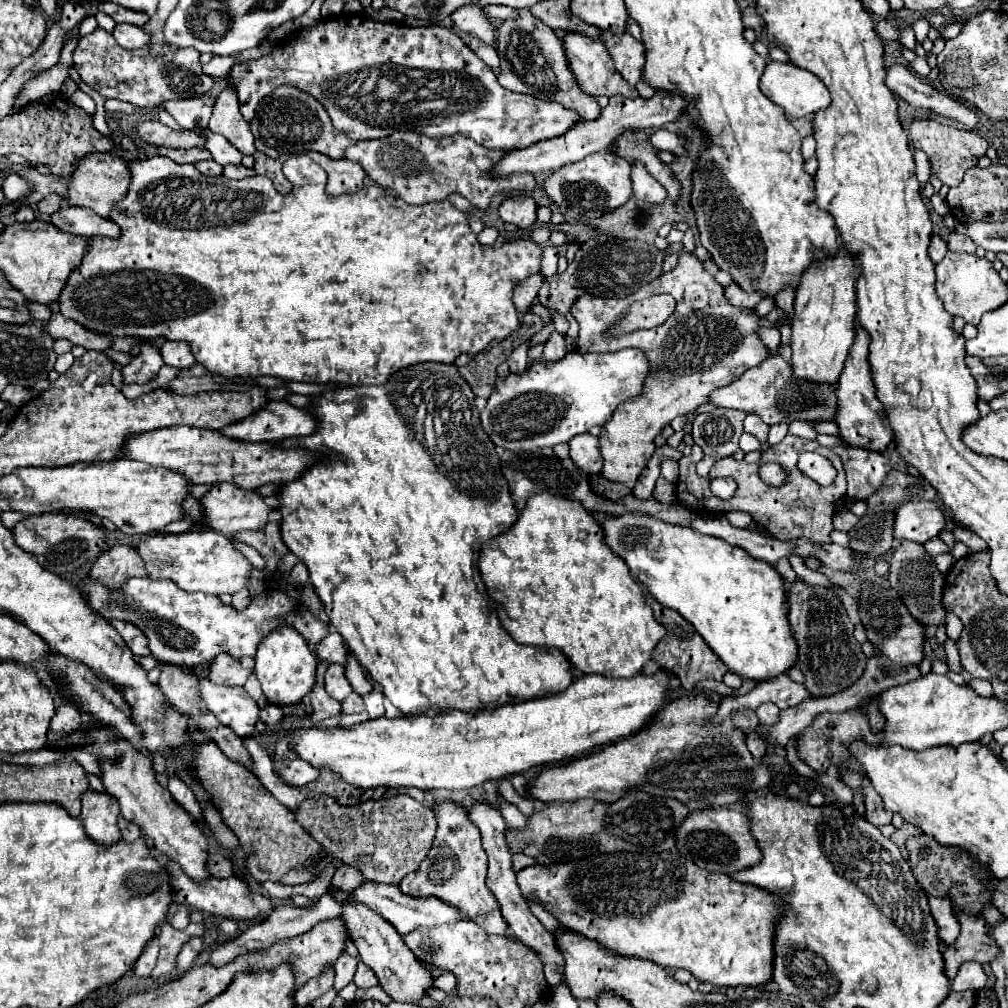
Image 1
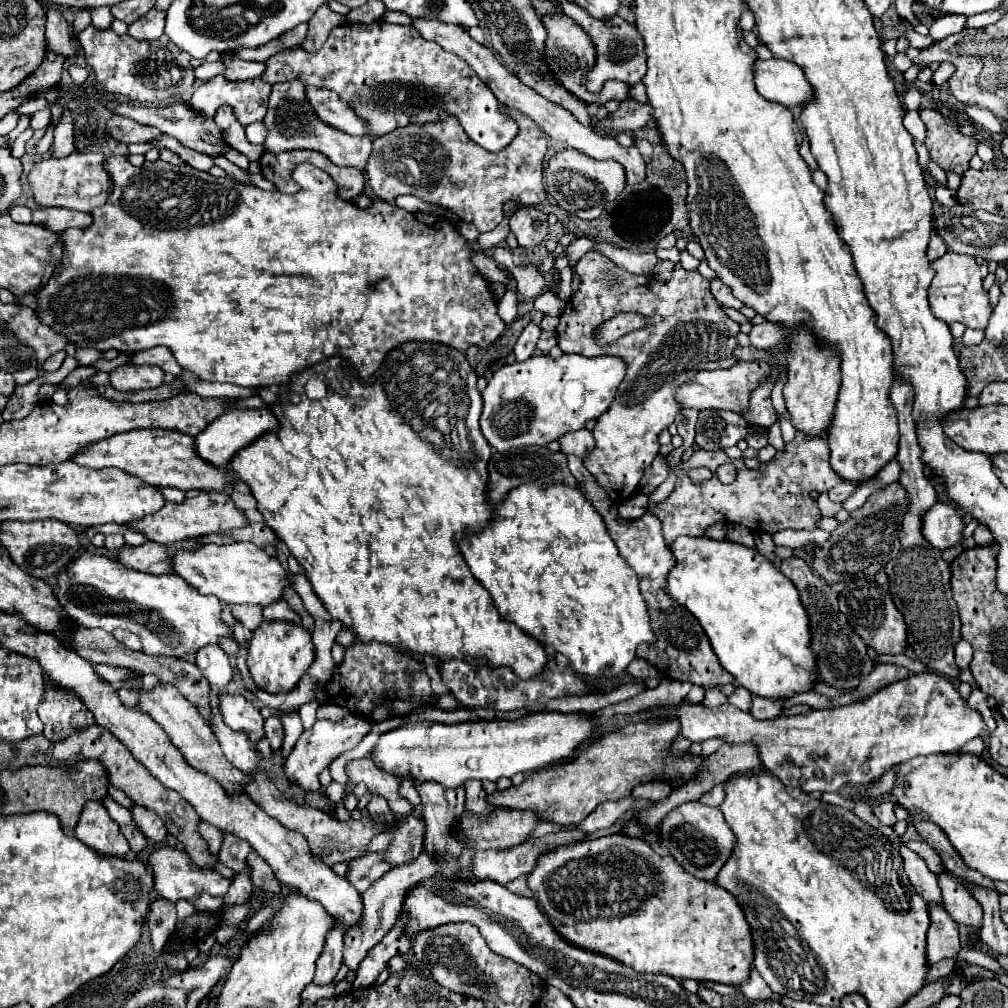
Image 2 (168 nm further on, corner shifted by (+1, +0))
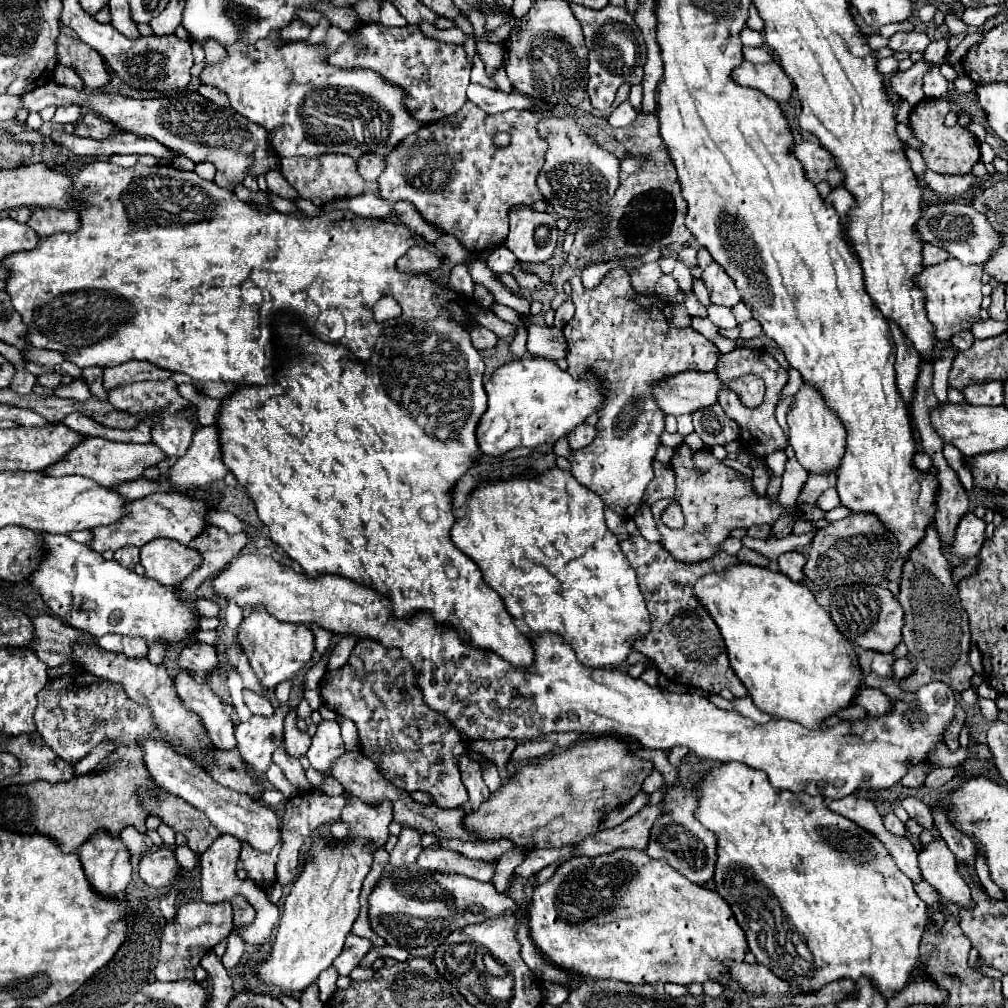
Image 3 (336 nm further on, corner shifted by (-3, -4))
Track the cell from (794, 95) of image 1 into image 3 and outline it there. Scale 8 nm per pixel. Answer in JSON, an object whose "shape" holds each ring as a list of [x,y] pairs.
{"shape":[[[744,61],[732,71],[732,79],[742,87],[752,87],[762,91],[766,97],[778,103],[788,101],[792,95],[792,81],[776,61],[764,65]]]}

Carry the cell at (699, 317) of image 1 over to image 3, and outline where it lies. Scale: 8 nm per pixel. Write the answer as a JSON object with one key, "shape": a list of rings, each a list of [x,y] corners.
{"shape":[[[612,269],[596,289],[582,287],[578,275],[570,279],[572,285],[572,303],[576,307],[574,317],[564,327],[566,341],[570,345],[568,371],[574,379],[582,379],[586,373],[594,373],[596,379],[602,381],[602,407],[598,409],[596,423],[596,439],[578,451],[570,453],[572,475],[580,485],[594,491],[608,509],[612,509],[620,517],[634,517],[642,503],[642,495],[652,481],[652,461],[656,449],[660,445],[660,433],[664,431],[664,415],[658,411],[650,395],[650,383],[664,379],[668,375],[676,375],[680,371],[714,371],[718,361],[718,347],[702,337],[692,327],[676,329],[672,325],[672,307],[670,303],[660,301],[656,295],[638,295],[632,289],[630,275],[624,269]]]}

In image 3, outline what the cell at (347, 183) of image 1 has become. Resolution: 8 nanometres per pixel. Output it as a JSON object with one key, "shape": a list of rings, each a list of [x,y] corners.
{"shape":[[[322,155],[318,159],[282,157],[280,173],[298,191],[302,199],[312,201],[316,207],[324,207],[326,203],[340,199],[340,197],[362,195],[362,189],[364,189],[364,179],[356,171],[356,159],[348,155]]]}

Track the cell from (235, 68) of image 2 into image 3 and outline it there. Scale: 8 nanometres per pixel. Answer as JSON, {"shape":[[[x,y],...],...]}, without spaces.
{"shape":[[[212,39],[204,41],[204,51],[206,51],[206,63],[208,65],[214,63],[214,61],[218,61],[218,59],[222,59],[222,57],[226,57],[224,49],[216,41],[212,41]]]}

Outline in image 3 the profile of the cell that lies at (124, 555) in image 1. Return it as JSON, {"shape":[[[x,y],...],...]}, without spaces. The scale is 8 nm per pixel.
{"shape":[[[152,539],[142,547],[140,557],[146,577],[168,587],[178,587],[196,567],[202,565],[202,555],[198,555],[196,549],[172,539]]]}

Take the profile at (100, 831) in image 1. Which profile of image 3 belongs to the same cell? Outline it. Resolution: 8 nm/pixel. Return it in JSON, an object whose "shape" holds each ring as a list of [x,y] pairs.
{"shape":[[[96,835],[80,847],[80,863],[92,889],[102,897],[114,899],[130,883],[130,853],[120,839]]]}

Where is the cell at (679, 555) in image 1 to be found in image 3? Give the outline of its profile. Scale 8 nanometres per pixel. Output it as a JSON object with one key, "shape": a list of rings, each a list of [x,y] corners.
{"shape":[[[740,563],[728,567],[724,573],[704,575],[694,585],[694,595],[698,595],[718,623],[728,647],[730,665],[746,685],[748,695],[758,709],[776,719],[796,721],[808,729],[824,729],[828,717],[854,705],[866,675],[862,673],[854,645],[842,637],[830,615],[816,603],[814,593],[806,585],[792,581],[780,571]]]}

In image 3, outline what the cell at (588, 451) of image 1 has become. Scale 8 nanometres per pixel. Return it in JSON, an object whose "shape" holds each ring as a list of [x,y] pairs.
{"shape":[[[582,423],[568,433],[568,443],[572,449],[582,449],[582,447],[590,445],[594,441],[594,437],[596,437],[596,429],[588,423]]]}

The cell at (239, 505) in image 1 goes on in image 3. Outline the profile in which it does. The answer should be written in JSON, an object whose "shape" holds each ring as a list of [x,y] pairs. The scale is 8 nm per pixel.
{"shape":[[[148,495],[146,499],[126,503],[124,507],[126,515],[118,523],[92,529],[90,549],[94,549],[96,553],[104,553],[104,551],[118,551],[120,547],[126,545],[144,547],[150,539],[156,537],[166,537],[188,545],[188,539],[192,539],[194,535],[198,535],[198,531],[202,531],[202,527],[206,527],[204,513],[208,511],[208,507],[202,501],[196,501],[188,495]]]}

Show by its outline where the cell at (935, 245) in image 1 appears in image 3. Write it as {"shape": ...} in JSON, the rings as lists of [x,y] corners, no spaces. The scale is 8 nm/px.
{"shape":[[[924,243],[924,245],[922,245],[922,265],[924,265],[924,267],[942,263],[942,261],[946,261],[948,257],[950,257],[950,255],[948,255],[944,249],[940,249],[940,247],[934,247],[934,245],[930,245],[930,243]]]}

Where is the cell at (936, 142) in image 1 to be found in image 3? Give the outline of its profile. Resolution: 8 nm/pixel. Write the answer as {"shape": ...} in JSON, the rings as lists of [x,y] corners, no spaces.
{"shape":[[[922,99],[912,107],[908,125],[914,131],[914,137],[920,141],[920,153],[928,169],[944,175],[964,175],[970,173],[970,169],[980,161],[980,143],[968,129],[960,125],[944,125],[950,105],[952,103],[948,99]]]}

